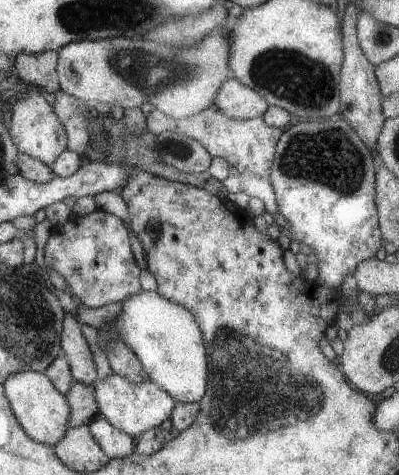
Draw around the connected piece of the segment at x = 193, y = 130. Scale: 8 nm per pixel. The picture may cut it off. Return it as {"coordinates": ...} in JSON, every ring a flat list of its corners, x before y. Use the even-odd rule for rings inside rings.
{"coordinates":[[213,103,197,114,180,119,171,118,154,108,146,117,146,130,154,135,171,131,196,140,205,147,205,150,211,156,223,158,237,172,255,175,262,179,267,179,269,176,269,168,272,168,271,160,275,160,273,154,276,154,276,144,281,136,280,128,267,126,261,117,250,119,227,118,217,110]]}

